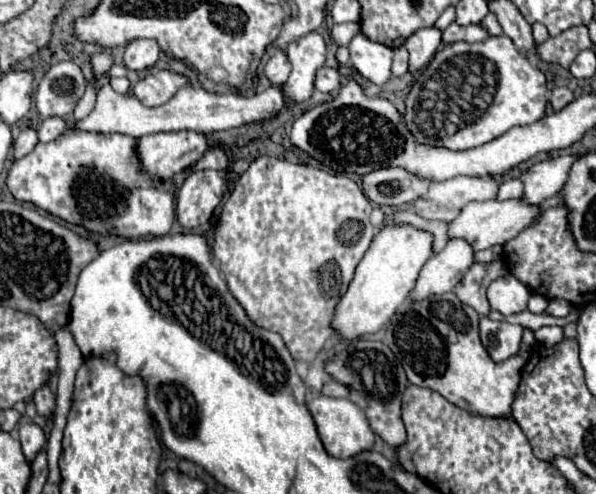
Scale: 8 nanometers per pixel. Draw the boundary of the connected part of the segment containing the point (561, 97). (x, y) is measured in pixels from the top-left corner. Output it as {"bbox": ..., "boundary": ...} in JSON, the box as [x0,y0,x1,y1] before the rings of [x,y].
{"bbox":[550,87,574,111],"boundary":[[[556,87],[552,91],[552,97],[550,97],[550,105],[554,111],[560,111],[562,107],[566,107],[570,101],[574,101],[574,93],[568,89],[568,87]]]}

